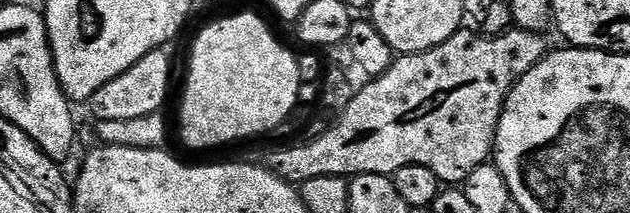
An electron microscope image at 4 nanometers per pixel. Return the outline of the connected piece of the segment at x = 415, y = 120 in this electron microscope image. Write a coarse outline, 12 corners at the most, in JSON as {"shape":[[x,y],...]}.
{"shape":[[463,30],[398,56],[314,140],[295,186],[487,163],[547,37]]}

